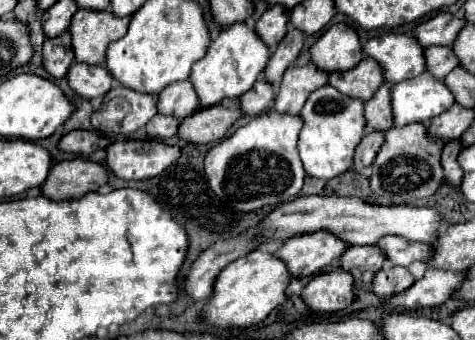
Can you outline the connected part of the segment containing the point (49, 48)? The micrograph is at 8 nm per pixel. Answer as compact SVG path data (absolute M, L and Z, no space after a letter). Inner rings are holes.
M68 32L48 38L42 46L42 66L52 78L64 78L72 64L72 46L68 46Z

